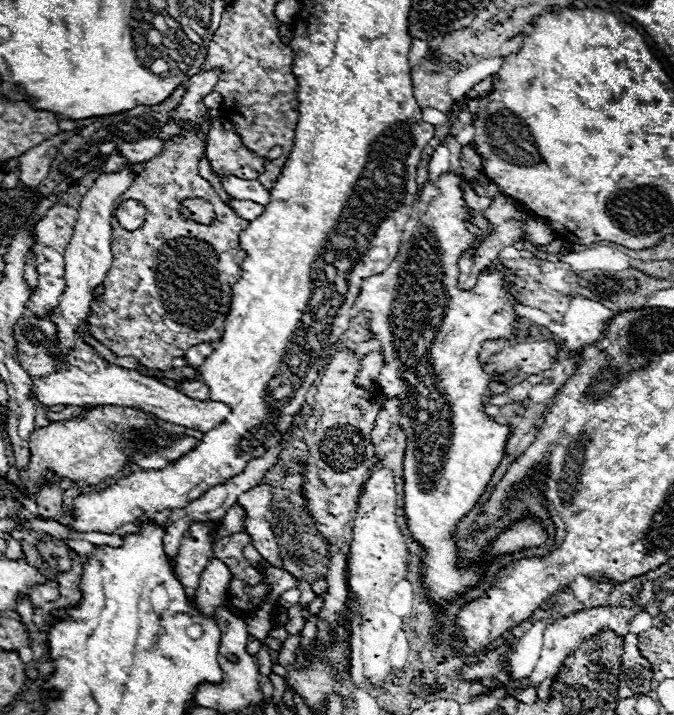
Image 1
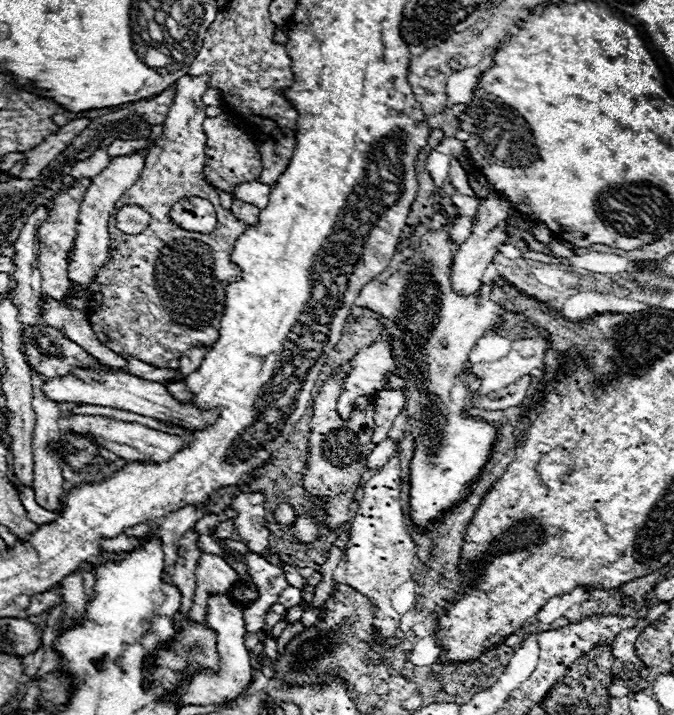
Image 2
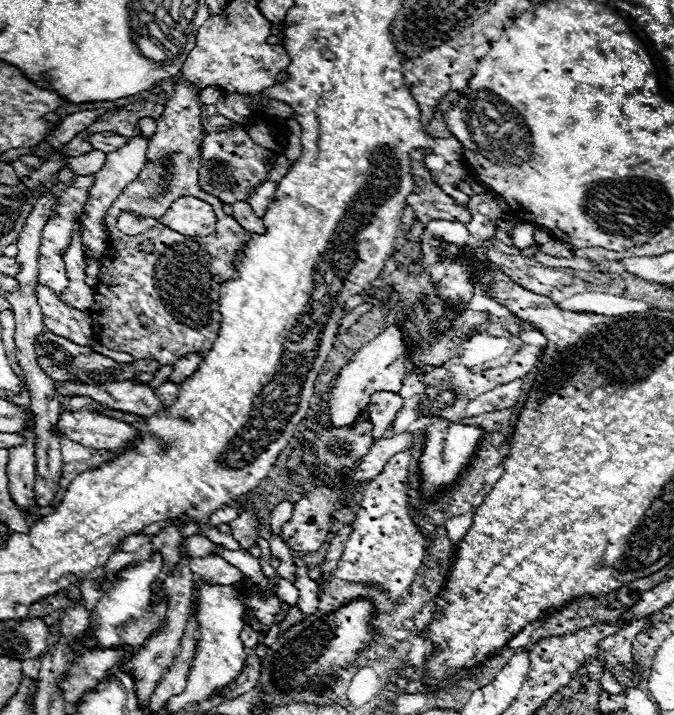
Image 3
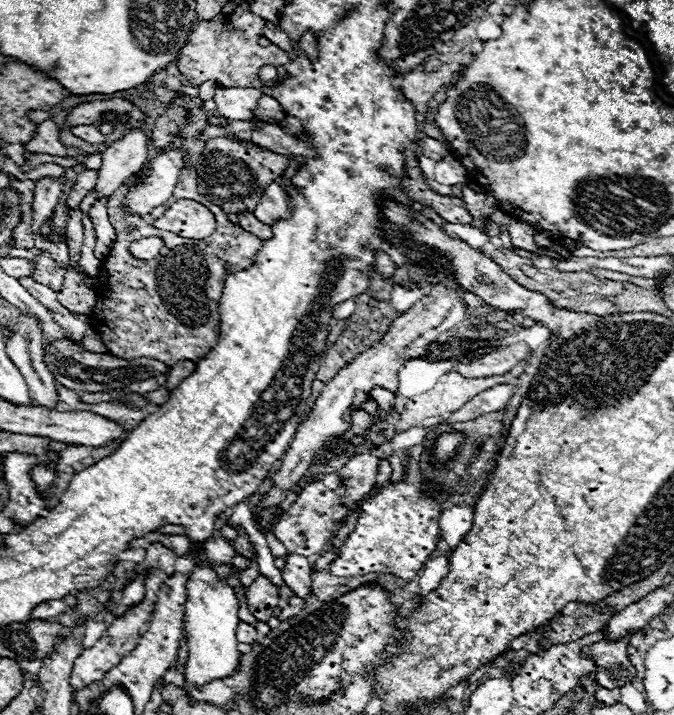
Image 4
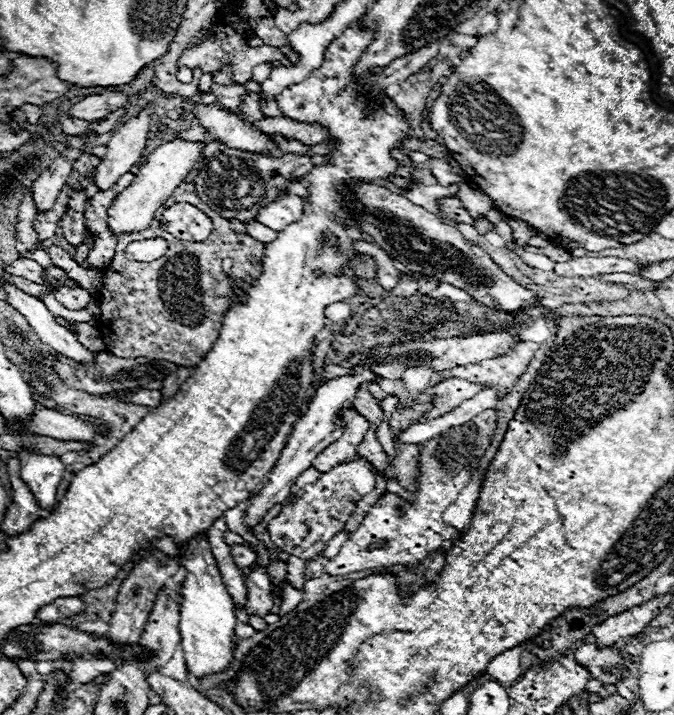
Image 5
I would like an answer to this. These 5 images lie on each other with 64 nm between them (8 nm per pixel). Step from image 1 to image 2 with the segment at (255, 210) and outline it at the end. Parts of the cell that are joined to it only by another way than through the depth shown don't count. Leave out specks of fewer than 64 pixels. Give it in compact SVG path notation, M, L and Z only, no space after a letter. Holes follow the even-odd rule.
M234 200L234 204L232 204L230 210L234 212L236 218L244 220L246 224L254 224L258 220L258 212L260 212L256 206L252 206L248 202L240 202L240 200Z

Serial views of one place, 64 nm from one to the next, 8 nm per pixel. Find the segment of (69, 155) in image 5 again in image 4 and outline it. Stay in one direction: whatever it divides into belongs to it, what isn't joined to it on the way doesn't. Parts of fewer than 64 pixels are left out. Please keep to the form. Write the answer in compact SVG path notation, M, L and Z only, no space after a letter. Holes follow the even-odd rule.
M42 178L36 182L32 202L32 232L40 234L42 224L54 212L60 196L62 196L62 178Z

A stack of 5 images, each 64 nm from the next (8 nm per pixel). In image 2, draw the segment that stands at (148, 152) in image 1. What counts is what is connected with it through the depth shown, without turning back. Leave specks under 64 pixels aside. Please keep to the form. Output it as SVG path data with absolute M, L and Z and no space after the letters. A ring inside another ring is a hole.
M114 140L108 148L106 148L106 152L110 154L110 156L120 156L120 154L124 154L124 156L128 156L128 154L132 154L132 152L138 152L138 150L150 150L152 148L152 140Z

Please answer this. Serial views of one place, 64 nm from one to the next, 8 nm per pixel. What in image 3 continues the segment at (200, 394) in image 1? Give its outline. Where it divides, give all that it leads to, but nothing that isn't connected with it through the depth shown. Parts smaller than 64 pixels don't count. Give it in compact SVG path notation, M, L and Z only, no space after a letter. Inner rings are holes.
M164 382L164 384L158 388L158 396L160 396L164 402L172 404L172 402L178 398L178 384Z

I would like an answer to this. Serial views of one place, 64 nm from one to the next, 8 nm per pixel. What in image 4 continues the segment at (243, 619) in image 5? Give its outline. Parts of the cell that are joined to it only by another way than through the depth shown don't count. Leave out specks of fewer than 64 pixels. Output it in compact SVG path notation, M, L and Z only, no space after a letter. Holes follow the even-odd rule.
M240 622L240 626L238 626L238 642L240 644L254 644L254 640L256 640L256 628L252 628L246 622Z

